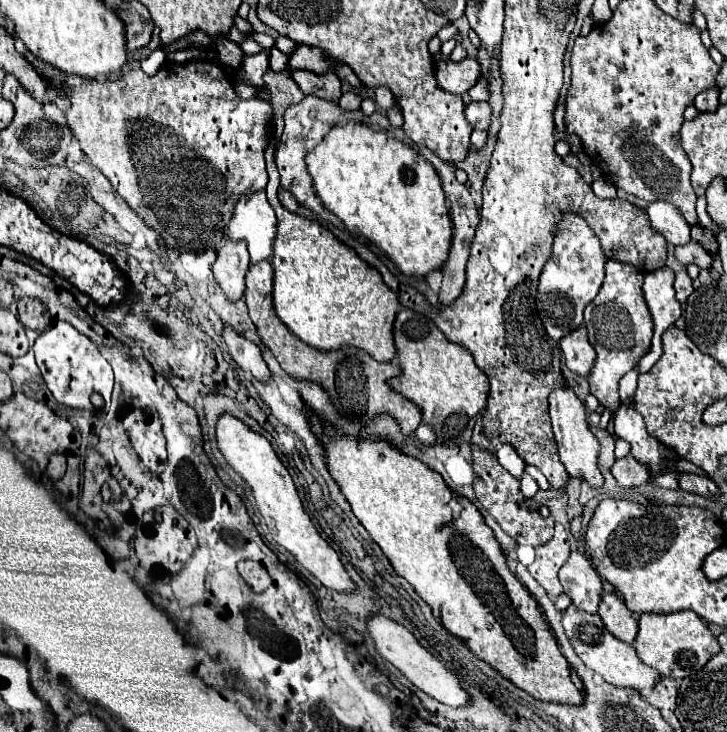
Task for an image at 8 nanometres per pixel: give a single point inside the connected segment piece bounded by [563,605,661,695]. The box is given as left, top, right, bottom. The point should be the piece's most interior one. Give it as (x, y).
(615, 661)

